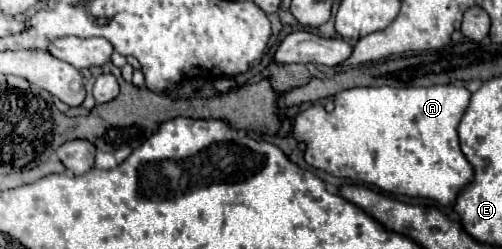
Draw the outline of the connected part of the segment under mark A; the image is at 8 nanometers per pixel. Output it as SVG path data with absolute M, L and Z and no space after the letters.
M462 86L356 87L334 97L332 112L326 112L324 106L312 106L300 112L294 118L292 136L306 144L304 162L312 168L372 184L390 194L430 198L442 206L450 206L456 194L474 178L474 170L460 150L456 132L468 108L468 100L470 92Z

